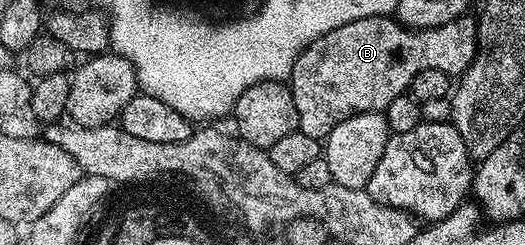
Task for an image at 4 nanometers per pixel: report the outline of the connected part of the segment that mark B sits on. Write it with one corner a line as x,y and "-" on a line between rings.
370,16
369,18
361,18
360,20
349,22
347,25
339,26
329,31
324,36
317,38
310,44
310,47
297,57
295,65
292,68
289,77
289,87
293,94
293,102
297,102
297,118
299,119
299,131
309,134
309,138
322,141
333,130
333,126
337,126
341,122
345,122
345,118
355,116
359,112
382,112
386,113
389,102
393,102
393,98
404,95
411,87
411,80
421,74
421,70
441,70
446,76
458,78
463,75
463,71
473,62
477,51
477,24
474,19
460,18
458,20
450,20
448,24
442,24
436,28
407,28
400,24
398,19
386,16

